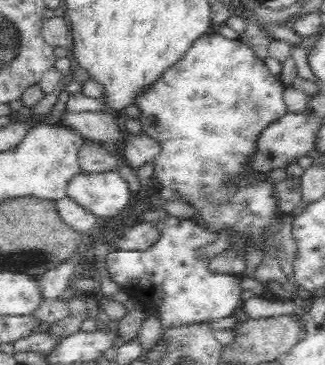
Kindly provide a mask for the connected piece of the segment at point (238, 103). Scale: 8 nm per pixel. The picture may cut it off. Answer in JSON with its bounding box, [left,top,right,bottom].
[134,33,287,254]

